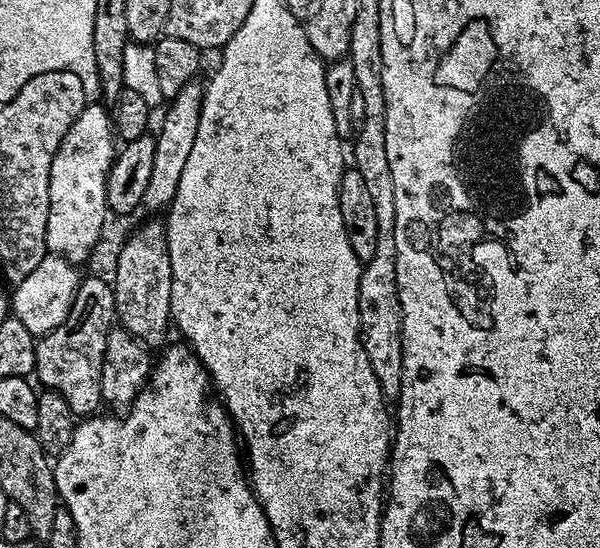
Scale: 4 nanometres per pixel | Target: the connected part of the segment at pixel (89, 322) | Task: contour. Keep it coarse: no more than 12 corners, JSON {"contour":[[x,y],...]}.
{"contour":[[84,275],[71,313],[35,345],[44,389],[100,411],[115,289]]}

